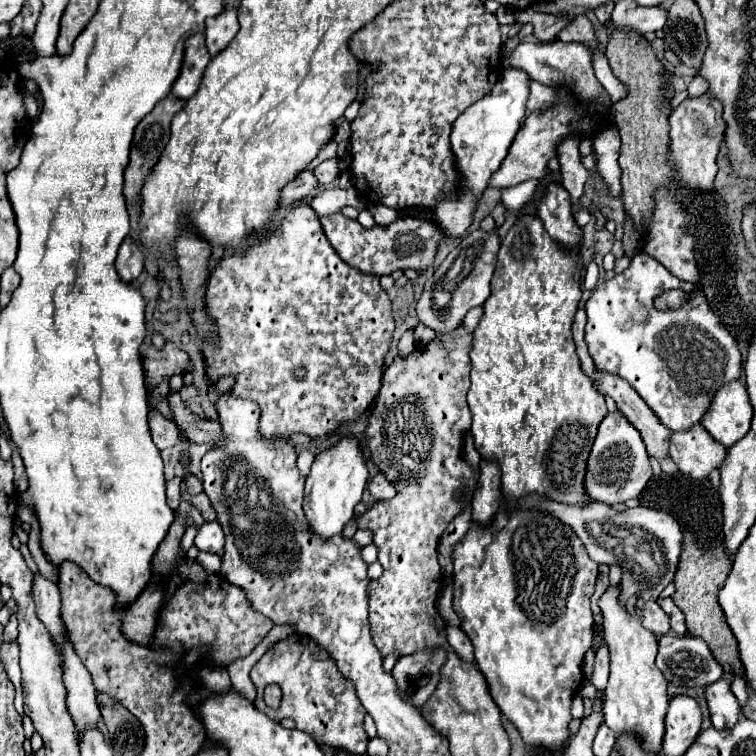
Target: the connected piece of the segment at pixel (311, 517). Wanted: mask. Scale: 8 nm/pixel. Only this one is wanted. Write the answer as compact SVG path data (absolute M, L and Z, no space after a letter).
M353 436L341 438L335 446L315 456L311 464L311 472L305 482L303 510L307 522L319 536L331 538L339 534L343 526L353 518L353 508L361 502L361 494L367 486L367 478L369 478L367 460L359 448L359 440Z

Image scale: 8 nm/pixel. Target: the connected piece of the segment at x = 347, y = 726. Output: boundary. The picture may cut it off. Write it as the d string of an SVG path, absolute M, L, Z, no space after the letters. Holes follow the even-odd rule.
M291 634L285 640L275 642L253 666L251 680L257 688L255 706L269 718L277 722L291 718L295 720L295 726L307 732L317 744L327 744L335 750L347 750L353 754L363 754L367 750L369 738L363 728L367 710L363 708L363 704L359 704L351 682L339 676L339 670L335 668L335 664L331 664L327 650L319 648L319 644L315 644L309 636ZM267 684L277 684L283 692L281 706L277 710L269 708L263 702L263 688Z

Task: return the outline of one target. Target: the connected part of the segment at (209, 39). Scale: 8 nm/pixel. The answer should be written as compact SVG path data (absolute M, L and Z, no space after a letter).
M225 8L223 14L217 14L213 18L205 20L205 42L207 50L211 56L215 56L219 50L223 50L231 38L239 32L239 22L237 22L237 10L235 8Z

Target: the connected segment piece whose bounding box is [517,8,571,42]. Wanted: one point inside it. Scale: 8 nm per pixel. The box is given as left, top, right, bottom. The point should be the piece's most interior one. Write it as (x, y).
(545, 27)

